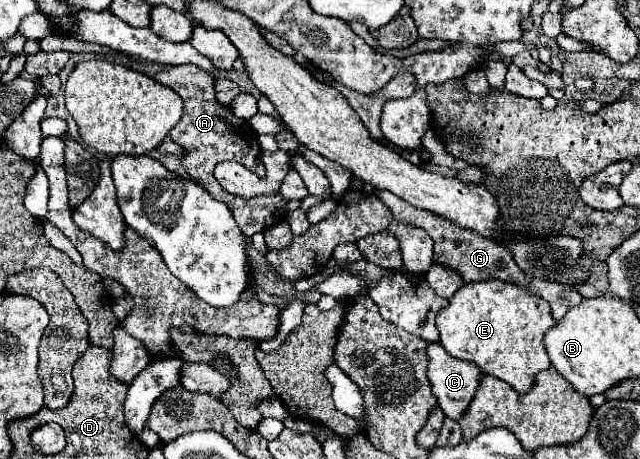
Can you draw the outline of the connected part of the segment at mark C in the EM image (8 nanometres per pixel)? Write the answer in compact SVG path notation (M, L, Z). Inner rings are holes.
M430 344L428 346L428 380L432 384L432 392L438 400L438 406L444 410L444 414L452 420L460 420L468 408L468 404L472 402L480 378L482 378L482 370L466 360L458 360L448 356L448 352L440 346L440 344Z

